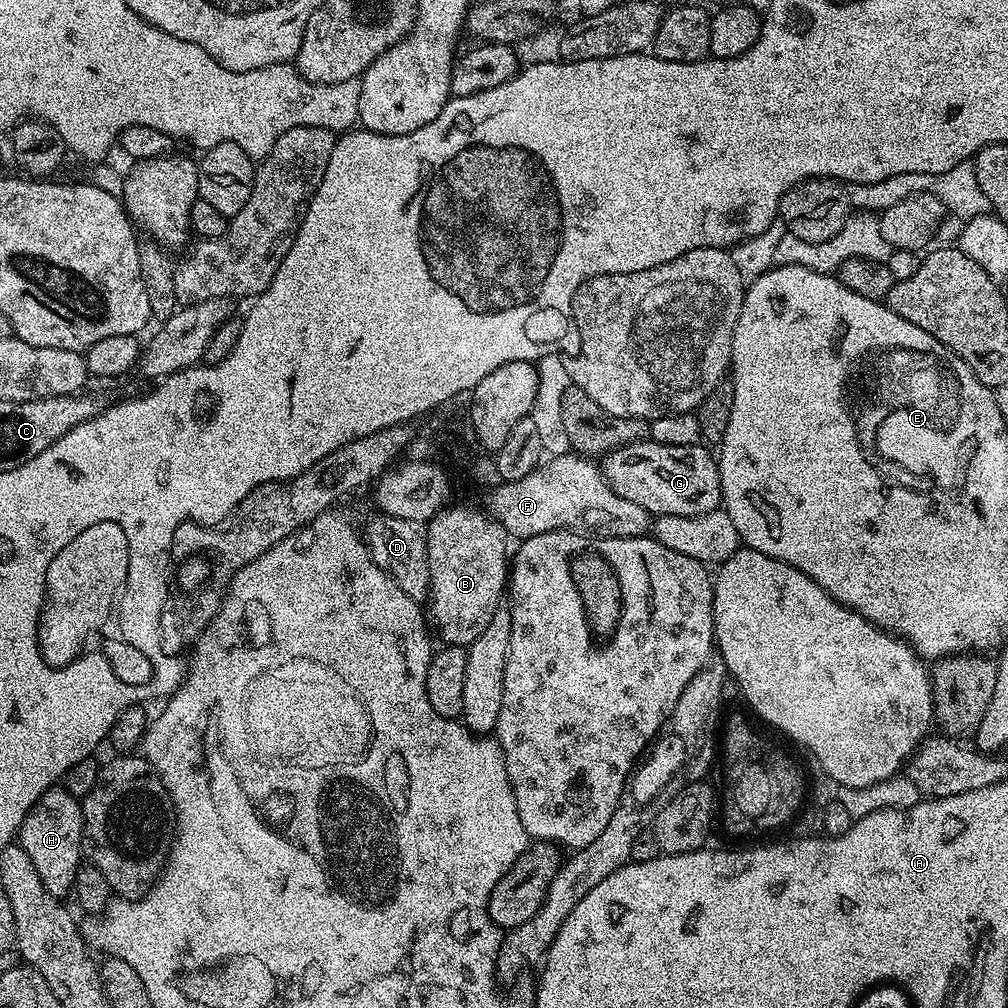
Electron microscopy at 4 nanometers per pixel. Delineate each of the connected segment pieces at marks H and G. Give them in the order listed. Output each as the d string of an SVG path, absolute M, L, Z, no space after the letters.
M64 786L49 788L42 797L42 804L46 806L45 816L38 816L32 822L30 820L22 824L18 830L18 842L30 862L34 862L34 870L38 870L48 893L64 898L67 892L69 894L75 889L76 872L82 865L84 809L81 801L71 796Z
M642 438L607 453L602 460L602 471L619 496L642 506L653 517L701 516L717 511L722 504L718 460L707 451L704 446L689 450Z

